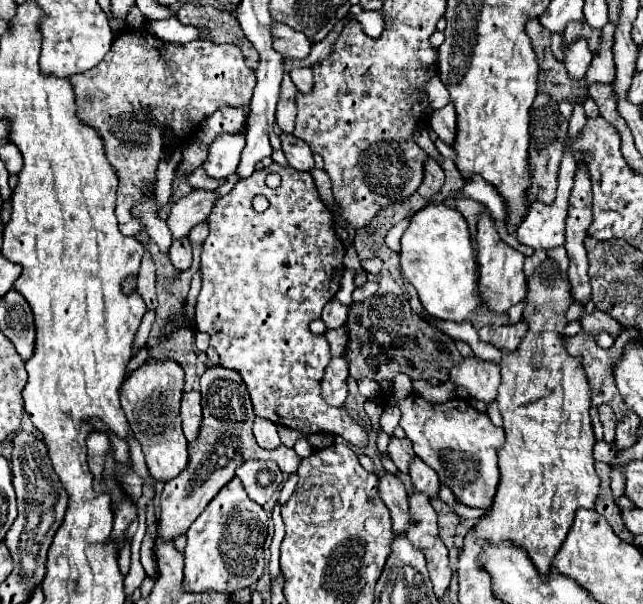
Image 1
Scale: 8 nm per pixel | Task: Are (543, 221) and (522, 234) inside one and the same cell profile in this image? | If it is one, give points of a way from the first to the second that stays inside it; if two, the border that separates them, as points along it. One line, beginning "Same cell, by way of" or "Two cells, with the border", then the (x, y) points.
Same cell, by way of (535, 232)

